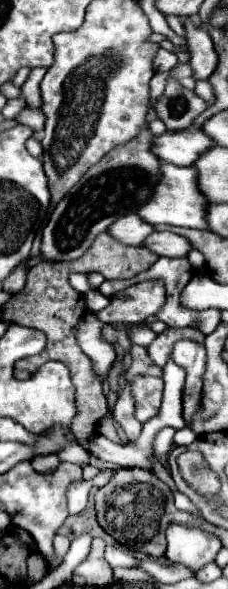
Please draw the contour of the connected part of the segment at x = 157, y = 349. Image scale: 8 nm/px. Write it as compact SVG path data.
M168 327L164 333L160 333L160 335L152 341L152 345L146 347L148 357L150 357L158 367L162 367L162 365L168 361L170 353L172 353L172 345L174 345L176 339L180 339L180 337L200 337L200 343L204 341L204 335L198 333L198 331L194 331L194 329L190 329L190 327L184 327L184 329Z

